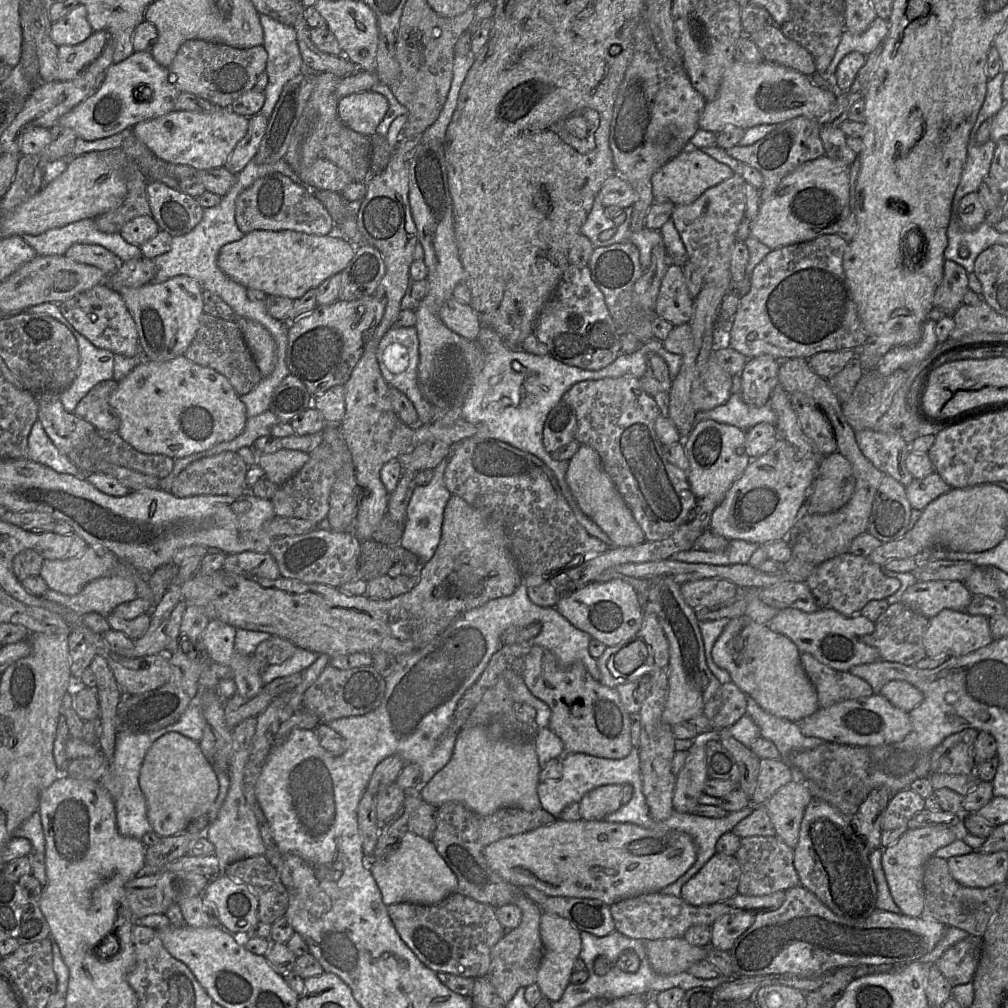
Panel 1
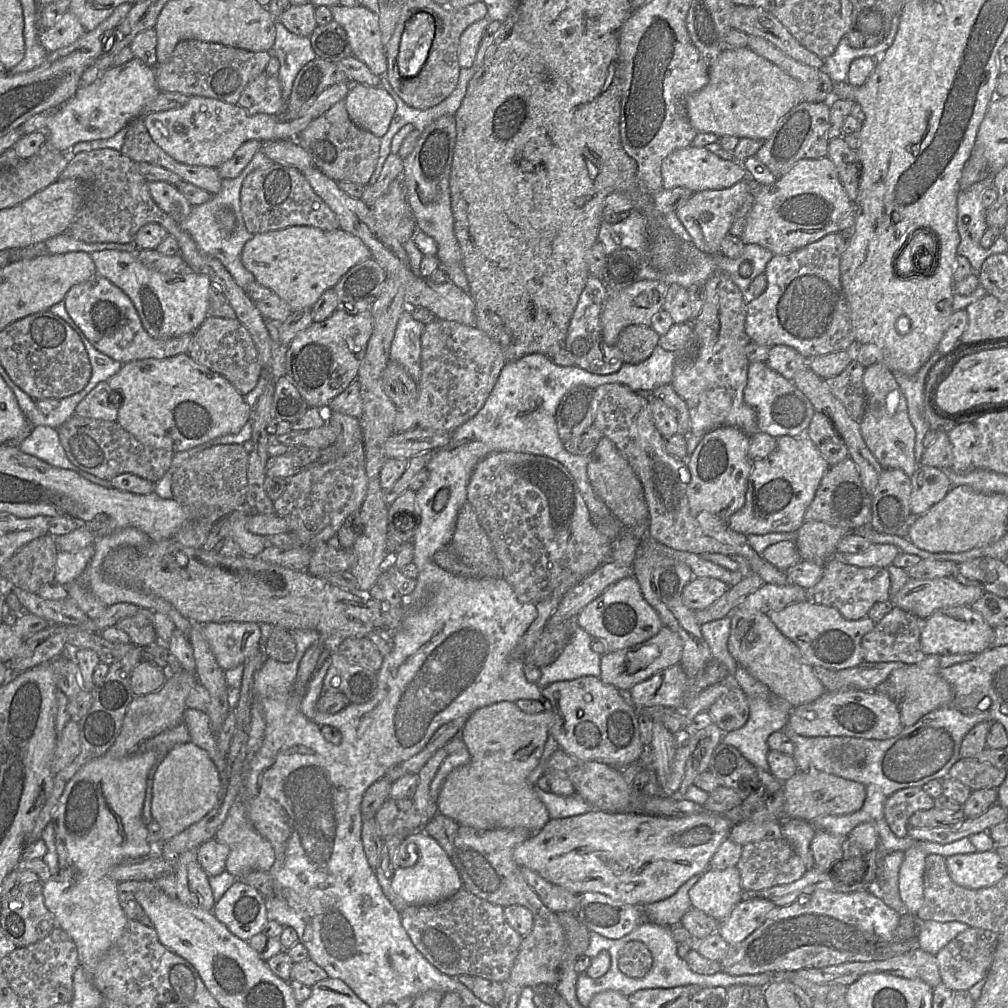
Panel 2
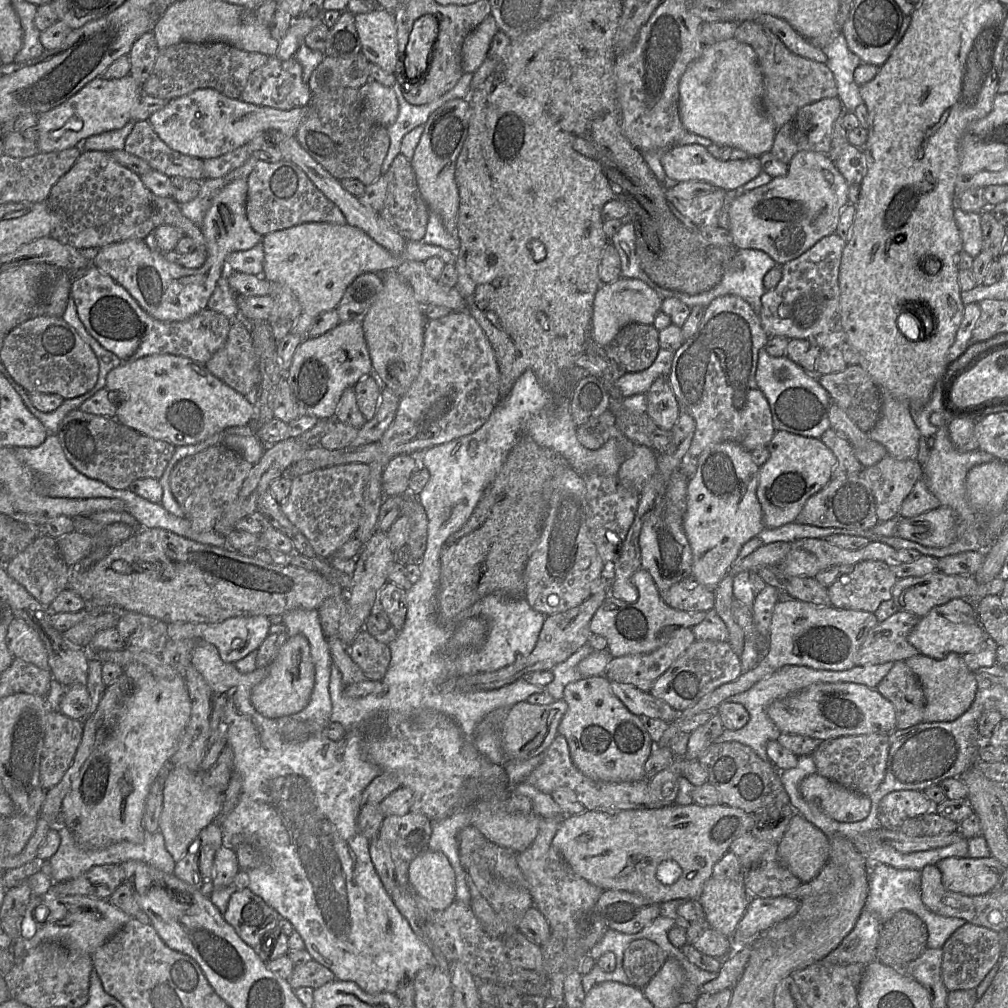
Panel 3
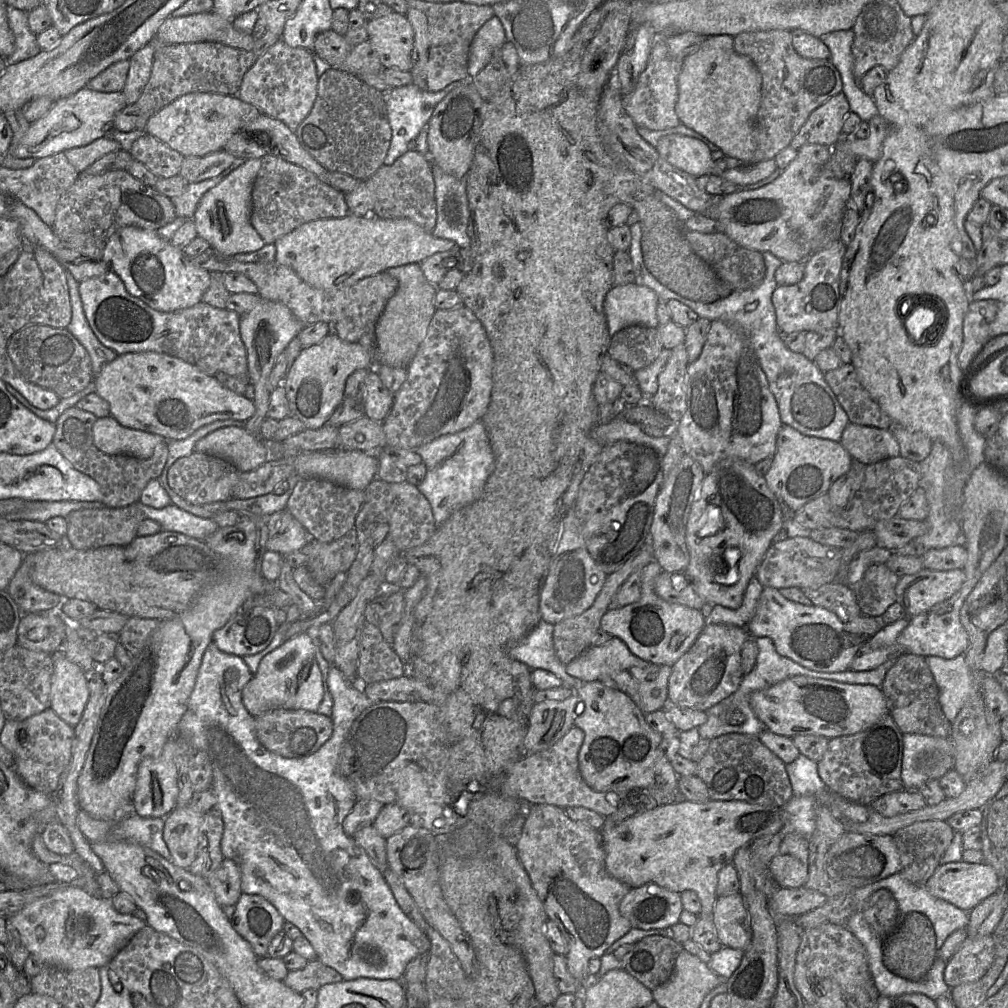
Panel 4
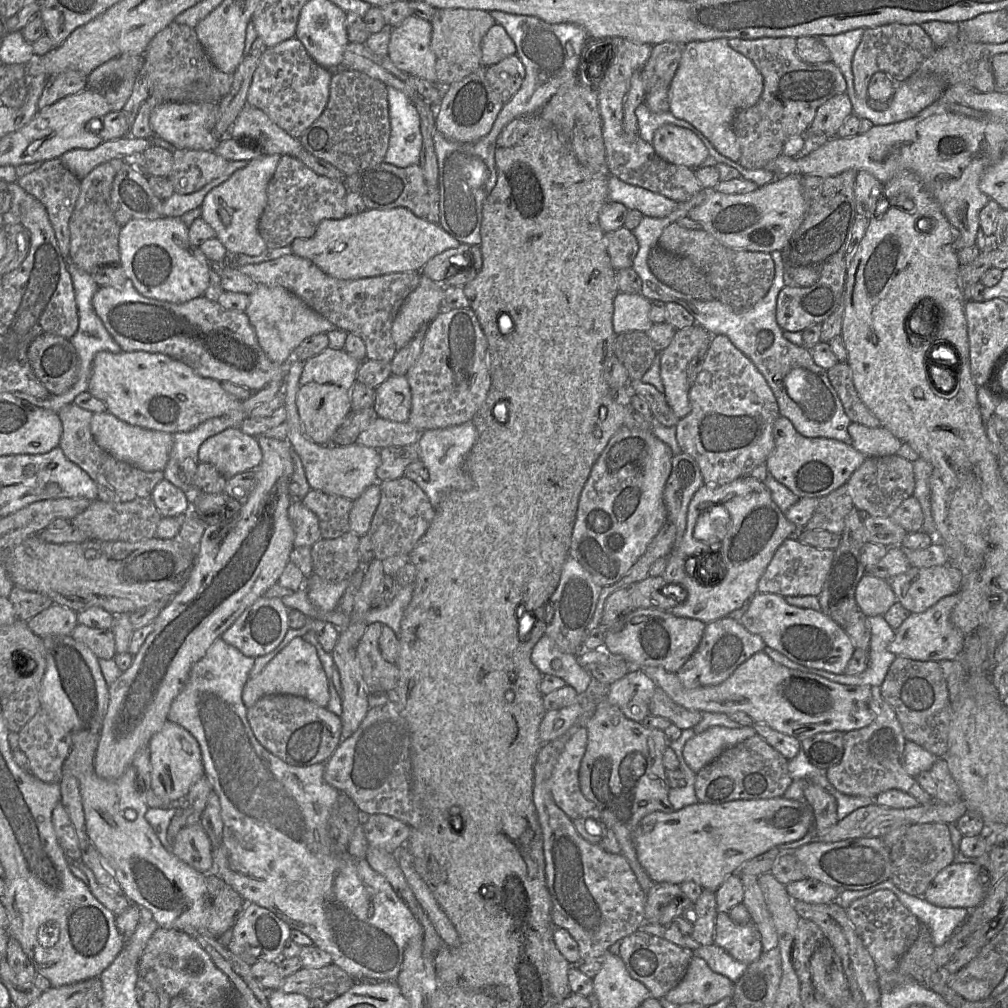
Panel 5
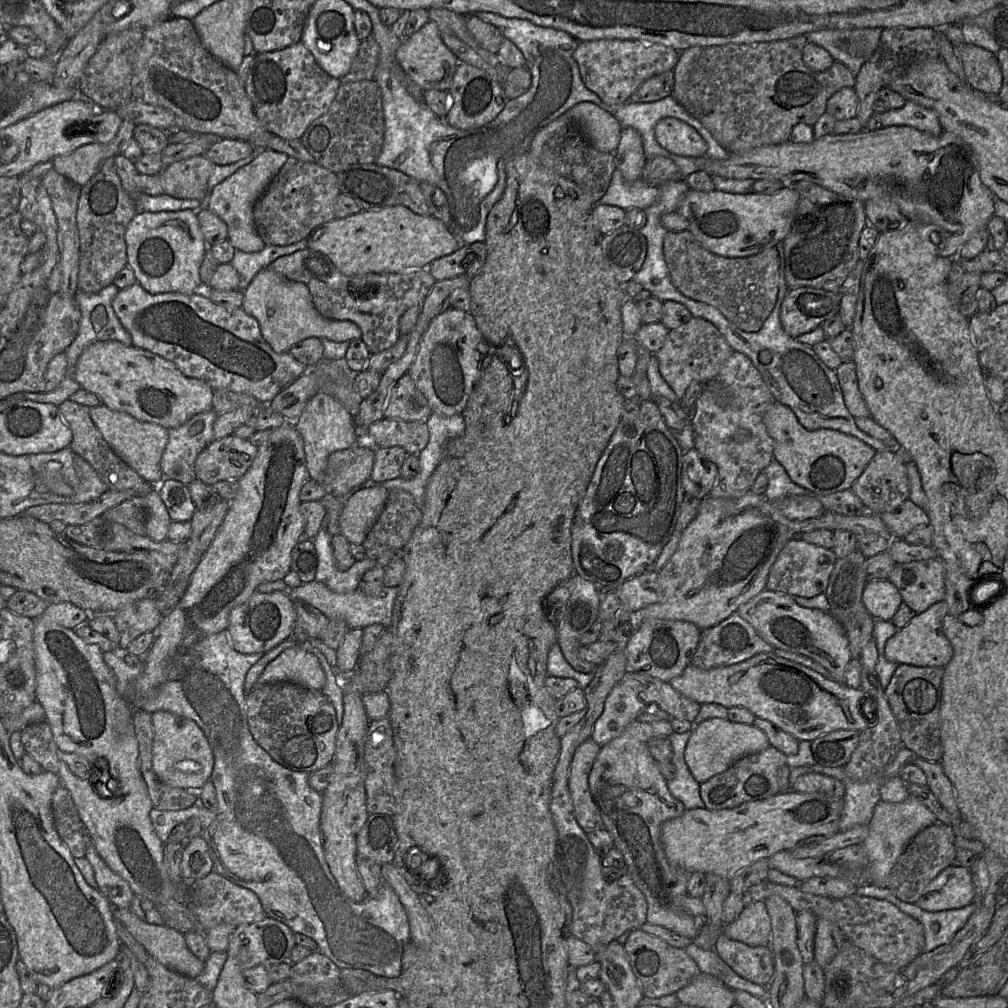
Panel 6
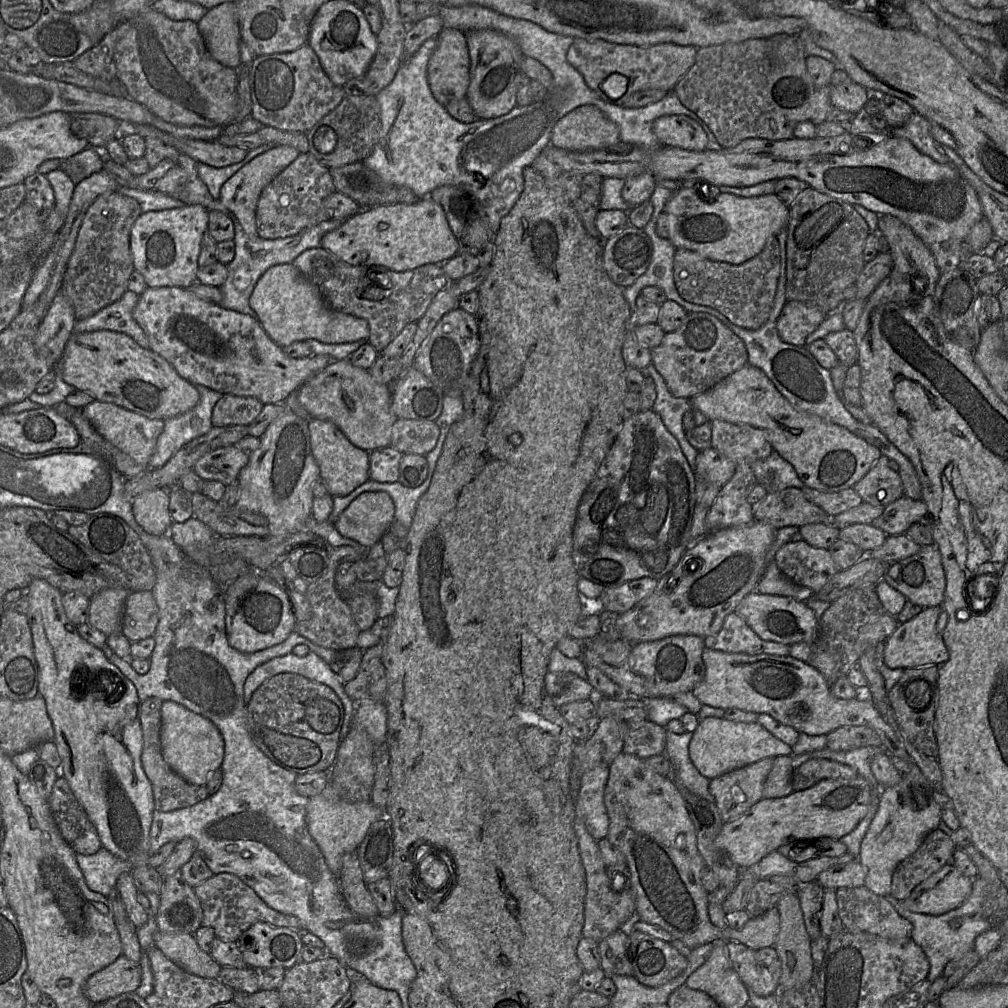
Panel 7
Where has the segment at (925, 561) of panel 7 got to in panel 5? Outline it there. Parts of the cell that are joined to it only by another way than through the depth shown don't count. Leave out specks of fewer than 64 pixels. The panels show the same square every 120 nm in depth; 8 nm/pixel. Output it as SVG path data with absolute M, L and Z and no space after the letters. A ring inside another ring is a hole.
M954 564L910 567L889 580L897 601L912 614L922 613L940 599L957 593L962 582L962 571Z

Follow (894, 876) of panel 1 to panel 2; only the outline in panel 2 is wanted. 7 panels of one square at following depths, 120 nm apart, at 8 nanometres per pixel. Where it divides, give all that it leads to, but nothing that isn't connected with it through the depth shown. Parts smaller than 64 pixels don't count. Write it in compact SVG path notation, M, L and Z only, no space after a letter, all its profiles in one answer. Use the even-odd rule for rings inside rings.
M917 847L904 853L899 869L898 886L901 900L911 915L917 915L924 901L924 869L927 855Z

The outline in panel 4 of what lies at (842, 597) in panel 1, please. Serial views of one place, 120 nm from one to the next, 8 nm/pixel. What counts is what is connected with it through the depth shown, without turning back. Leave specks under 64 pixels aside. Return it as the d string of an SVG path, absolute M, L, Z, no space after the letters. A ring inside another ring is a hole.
M885 564L870 566L863 577L855 584L849 585L853 588L861 613L866 616L880 618L887 608L896 601L895 586L899 576L893 573Z

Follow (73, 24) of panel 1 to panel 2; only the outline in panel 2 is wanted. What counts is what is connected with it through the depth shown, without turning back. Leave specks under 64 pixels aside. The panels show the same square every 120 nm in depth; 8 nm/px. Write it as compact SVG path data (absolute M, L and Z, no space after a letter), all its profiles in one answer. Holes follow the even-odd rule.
M67 10L53 26L40 33L39 40L47 52L52 52L69 46L86 32L78 18Z

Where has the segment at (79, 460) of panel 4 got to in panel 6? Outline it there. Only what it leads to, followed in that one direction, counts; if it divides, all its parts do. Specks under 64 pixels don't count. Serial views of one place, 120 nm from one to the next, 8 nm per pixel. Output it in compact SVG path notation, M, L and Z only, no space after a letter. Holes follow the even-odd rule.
M68 399L58 406L58 408L64 422L72 431L70 449L92 466L101 480L107 485L108 490L134 490L139 495L142 495L153 489L155 485L147 482L134 469L123 462L106 443L91 419L90 408L88 406Z

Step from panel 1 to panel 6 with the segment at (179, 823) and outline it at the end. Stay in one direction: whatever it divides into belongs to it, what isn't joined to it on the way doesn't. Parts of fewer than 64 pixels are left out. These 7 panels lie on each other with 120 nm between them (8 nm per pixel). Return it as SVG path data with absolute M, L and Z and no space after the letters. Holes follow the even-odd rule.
M197 836L185 845L181 860L181 877L184 883L198 880L213 871L213 862L206 840Z

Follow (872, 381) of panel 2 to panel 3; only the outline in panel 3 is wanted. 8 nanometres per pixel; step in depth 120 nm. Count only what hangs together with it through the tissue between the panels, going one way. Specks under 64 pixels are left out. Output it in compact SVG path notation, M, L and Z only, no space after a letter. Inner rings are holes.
M882 393L881 416L868 432L870 440L882 444L897 460L917 460L920 432L906 402Z

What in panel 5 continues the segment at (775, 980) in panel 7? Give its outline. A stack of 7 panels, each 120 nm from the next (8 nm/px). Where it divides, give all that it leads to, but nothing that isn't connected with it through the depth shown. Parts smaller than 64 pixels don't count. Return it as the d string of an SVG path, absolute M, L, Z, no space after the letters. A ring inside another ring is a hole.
M726 912L717 913L714 944L746 965L756 961L762 952L761 936L754 923L737 924Z

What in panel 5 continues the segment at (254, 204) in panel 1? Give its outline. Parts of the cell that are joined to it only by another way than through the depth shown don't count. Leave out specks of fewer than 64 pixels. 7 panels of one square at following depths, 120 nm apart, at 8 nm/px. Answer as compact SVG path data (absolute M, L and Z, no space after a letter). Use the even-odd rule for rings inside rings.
M283 155L267 187L267 203L258 223L259 234L268 248L285 247L297 238L309 238L322 220L347 216L347 192L342 181L318 175L296 157Z

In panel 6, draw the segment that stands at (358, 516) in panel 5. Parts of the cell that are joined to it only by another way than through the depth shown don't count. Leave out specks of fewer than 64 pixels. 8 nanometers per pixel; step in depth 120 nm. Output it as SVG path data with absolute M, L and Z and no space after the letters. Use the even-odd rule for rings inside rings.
M381 485L363 487L349 495L339 518L340 534L349 543L362 544L382 512L388 490Z

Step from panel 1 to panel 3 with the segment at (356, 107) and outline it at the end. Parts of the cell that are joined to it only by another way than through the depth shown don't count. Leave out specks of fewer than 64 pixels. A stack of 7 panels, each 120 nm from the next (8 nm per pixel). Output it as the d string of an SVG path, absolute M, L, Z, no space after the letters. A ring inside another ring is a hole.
M374 80L359 88L363 116L369 122L388 128L398 116L399 105L395 92Z

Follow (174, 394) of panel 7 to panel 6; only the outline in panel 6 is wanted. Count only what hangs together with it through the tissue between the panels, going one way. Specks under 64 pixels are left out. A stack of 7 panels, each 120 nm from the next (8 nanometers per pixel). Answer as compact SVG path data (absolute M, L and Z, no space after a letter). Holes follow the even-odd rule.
M115 340L97 341L89 345L77 361L75 380L82 389L97 395L101 404L108 408L167 429L179 427L194 415L212 410L214 389L205 381L185 376L173 362L157 354Z

